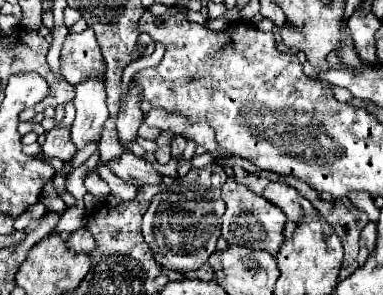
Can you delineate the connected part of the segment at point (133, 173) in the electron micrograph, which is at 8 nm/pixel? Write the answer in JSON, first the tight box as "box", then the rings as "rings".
{"box":[108,151,162,185],"rings":[[[124,151],[122,157],[118,157],[118,161],[110,161],[108,167],[124,181],[142,181],[142,183],[132,183],[132,185],[158,185],[158,183],[162,183],[162,175],[158,175],[154,171],[154,167],[144,157],[136,157],[130,151]]]}

